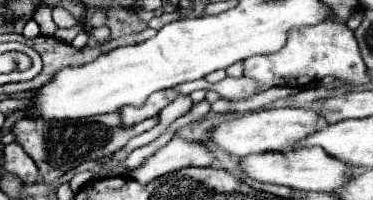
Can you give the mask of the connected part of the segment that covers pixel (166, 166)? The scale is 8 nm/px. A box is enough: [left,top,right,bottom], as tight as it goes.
[134,135,214,183]

